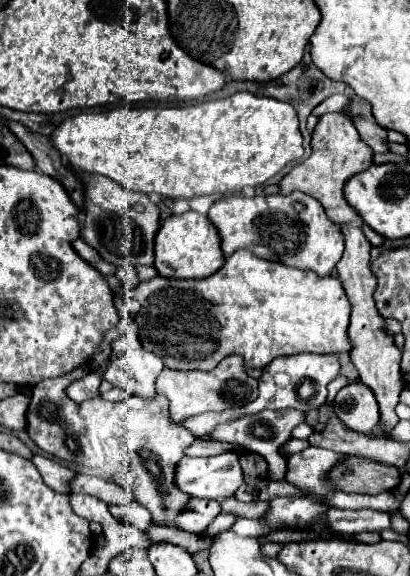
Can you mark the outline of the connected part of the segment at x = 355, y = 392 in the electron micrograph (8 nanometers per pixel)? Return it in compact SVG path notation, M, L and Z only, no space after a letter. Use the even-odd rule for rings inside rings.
M354 381L338 391L334 411L348 429L358 433L370 433L378 425L378 401L362 381Z

